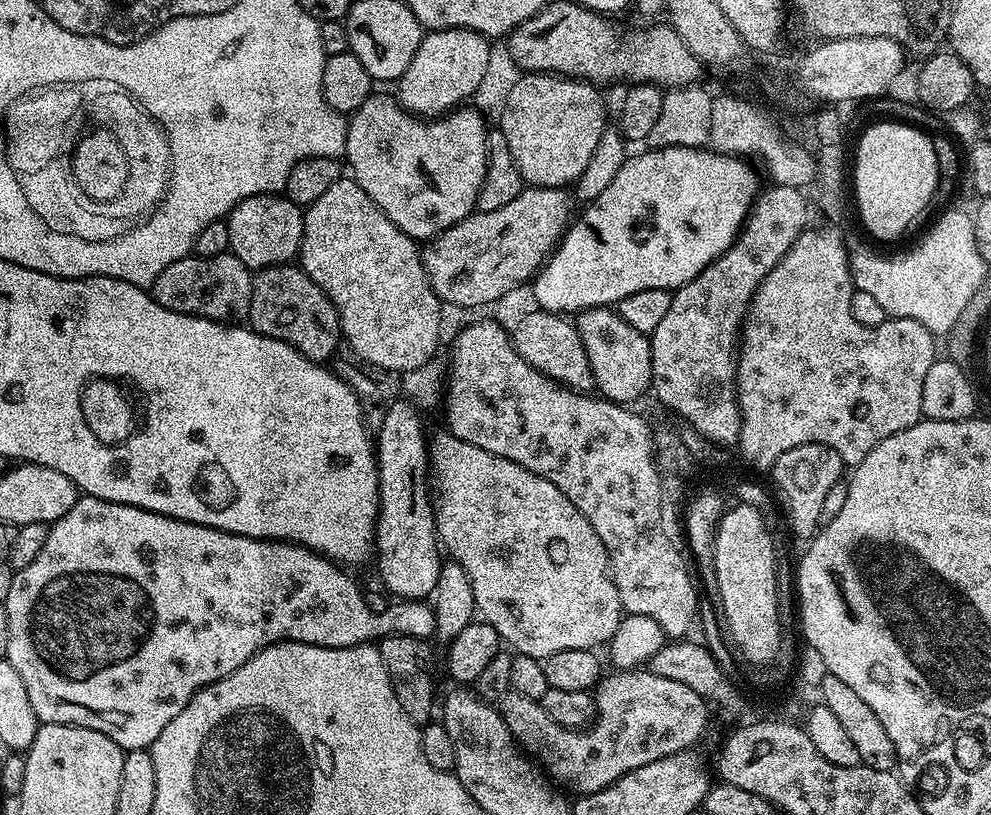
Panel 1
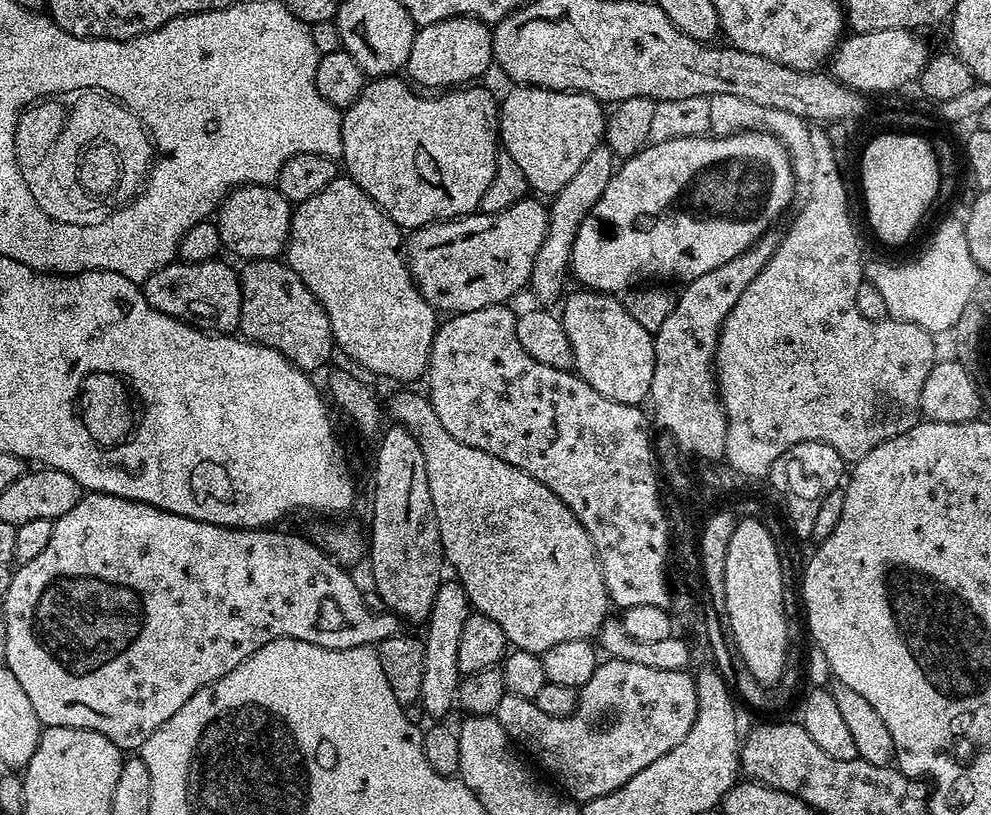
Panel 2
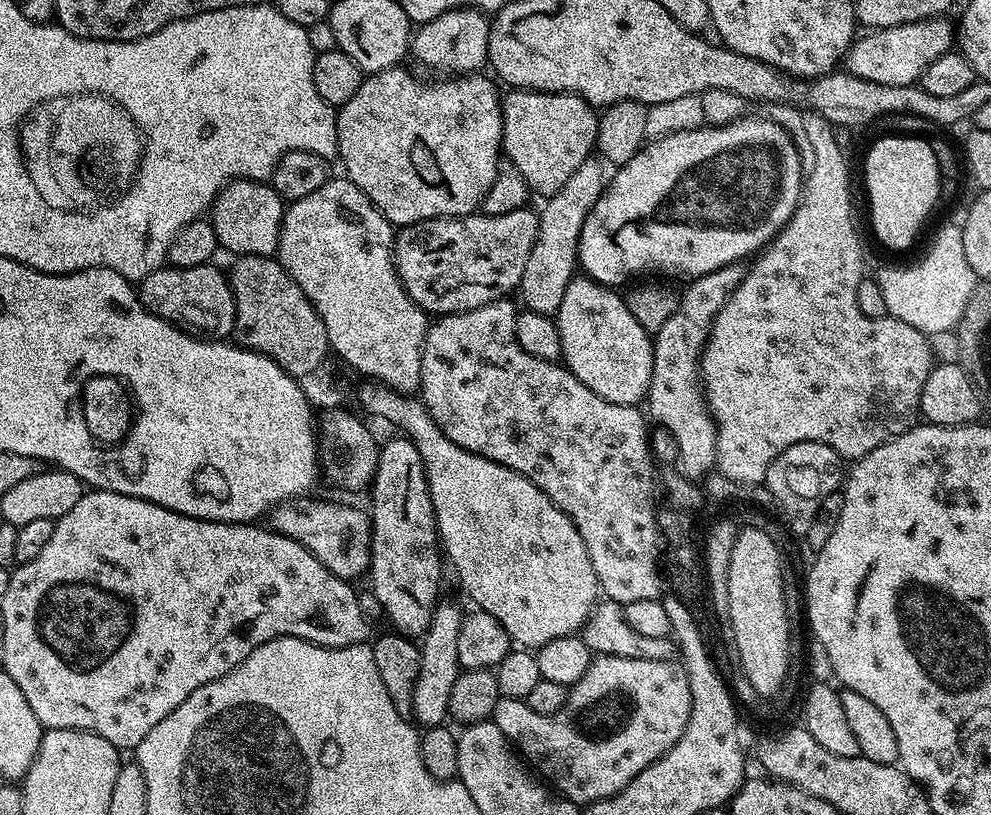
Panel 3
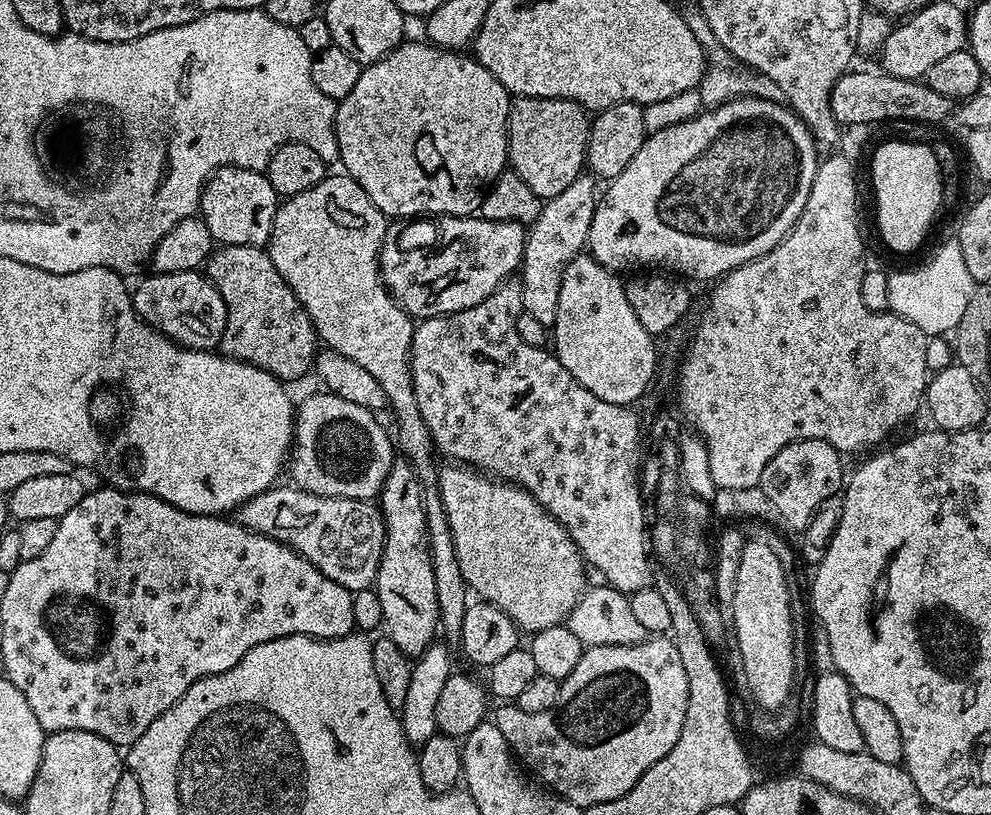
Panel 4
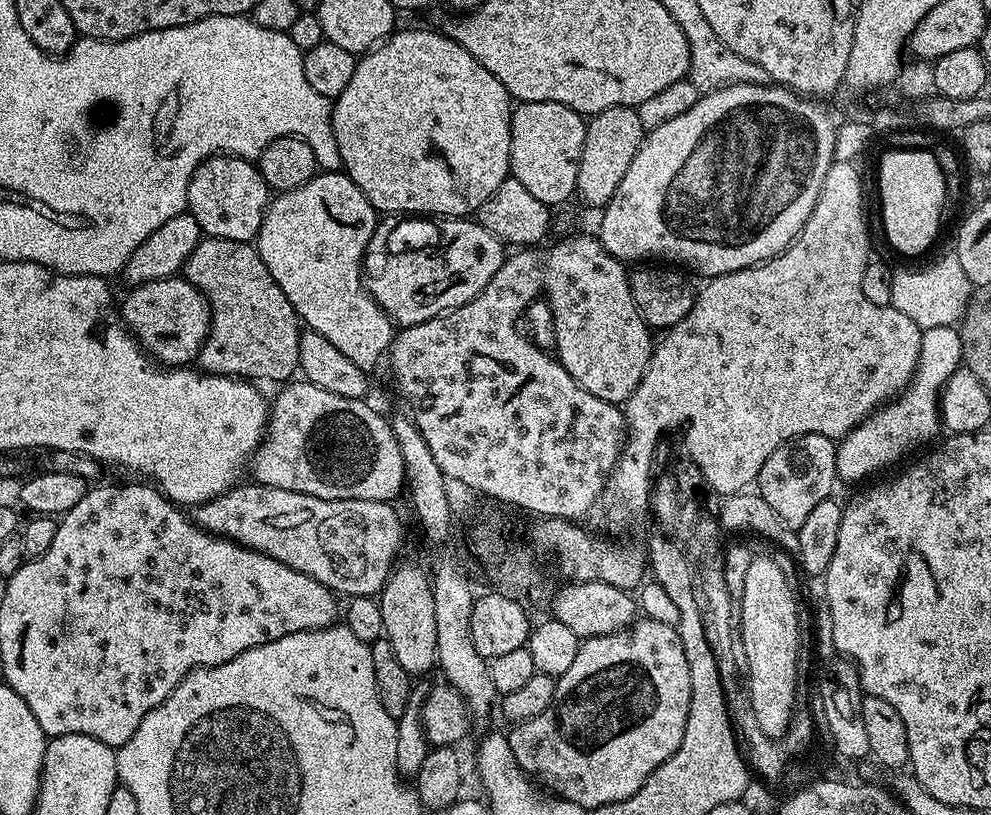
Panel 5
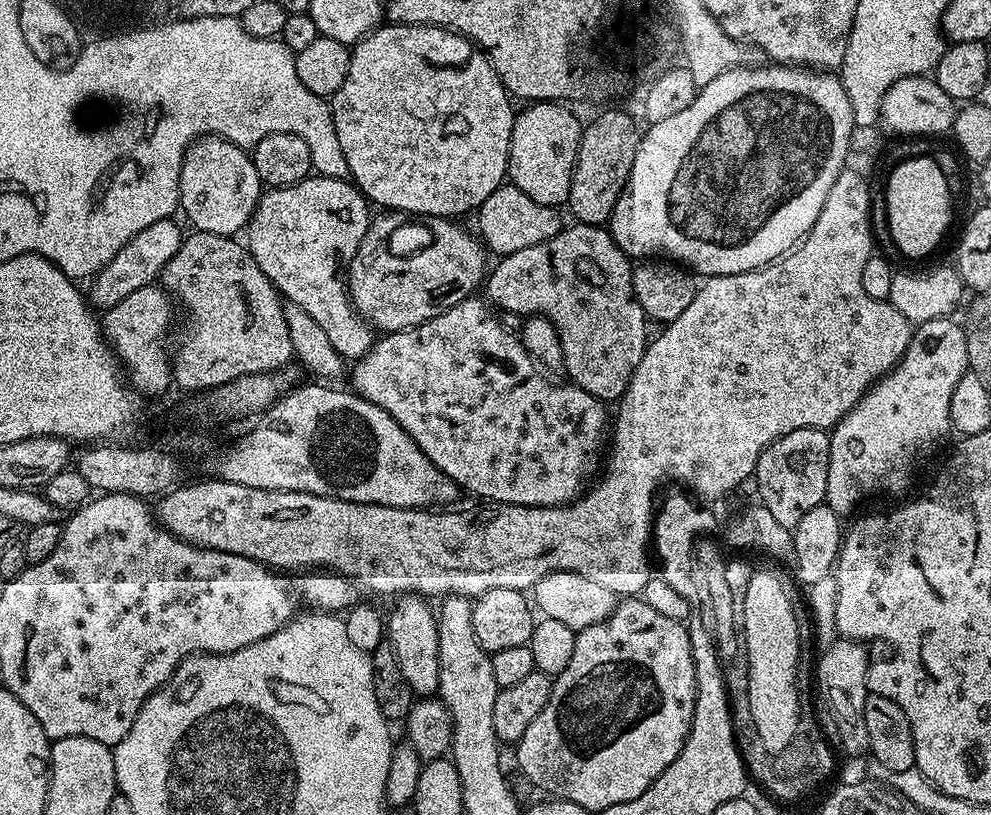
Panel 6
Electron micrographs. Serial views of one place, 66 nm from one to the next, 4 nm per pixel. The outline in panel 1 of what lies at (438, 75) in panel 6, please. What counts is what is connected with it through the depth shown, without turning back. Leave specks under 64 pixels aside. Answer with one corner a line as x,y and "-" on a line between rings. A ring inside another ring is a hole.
373,94
366,98
366,102
362,102
362,106
358,106
356,112
351,113
347,117
346,123
348,133
346,134
346,142
344,143
343,159
346,161
346,168
350,171
351,179
358,182
358,186
362,186
362,190
366,190
366,194
370,194
370,198
380,207
382,214
386,214
386,218
390,218
390,222
394,222
394,226
398,226
398,230
402,230
410,239
417,242
427,242
433,236
440,235
450,226
454,226
458,222
462,222
467,216
473,215
476,208
476,199
478,198
478,190
484,185
484,175
486,174
486,158
488,151
486,150
486,138
489,129
484,128
484,120
475,112
474,109
468,108
472,106
461,106
445,115
443,118
424,119
413,116
399,102
395,95
379,96

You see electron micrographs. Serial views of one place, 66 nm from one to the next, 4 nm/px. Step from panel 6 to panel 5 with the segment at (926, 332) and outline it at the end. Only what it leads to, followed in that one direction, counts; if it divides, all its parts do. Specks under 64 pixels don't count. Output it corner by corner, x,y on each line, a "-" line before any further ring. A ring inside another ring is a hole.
934,326
933,328
925,328
923,331
921,331
920,334
920,353
918,354
918,366
916,367
916,370
914,374
912,375
911,382
908,383
907,387
904,388
903,392
898,396
895,400
889,401
888,404
885,406
882,406
876,410
871,416
868,416
867,419
863,421
857,427
855,430
853,430
849,436
844,437
843,440
839,441
838,447
836,449
836,474
837,477
841,481
844,480
864,480
867,481
869,478
875,477
877,474
875,472
880,472
883,470
883,468
888,468
891,466
891,464
896,464
899,462
900,459
903,458
904,455
907,454
907,452
912,452
915,450
915,448
923,449
925,445
924,443
927,442
927,440
935,441
937,439
936,431
941,431
942,425
940,422
940,391
944,389
944,386
948,379
950,378
950,374
954,374
958,371
958,369
962,366
962,361
964,359
964,355
962,354
962,338
960,337
959,331
953,326

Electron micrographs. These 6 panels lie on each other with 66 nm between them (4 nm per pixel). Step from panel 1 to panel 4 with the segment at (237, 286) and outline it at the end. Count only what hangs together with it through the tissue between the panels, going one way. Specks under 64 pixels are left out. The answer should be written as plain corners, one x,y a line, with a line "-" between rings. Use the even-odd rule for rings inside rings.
203,271
195,272
158,272
148,274
137,288
131,289
132,305
145,324
158,328
166,337
181,348
190,348
194,352
206,352
215,349
228,325
228,307
212,281

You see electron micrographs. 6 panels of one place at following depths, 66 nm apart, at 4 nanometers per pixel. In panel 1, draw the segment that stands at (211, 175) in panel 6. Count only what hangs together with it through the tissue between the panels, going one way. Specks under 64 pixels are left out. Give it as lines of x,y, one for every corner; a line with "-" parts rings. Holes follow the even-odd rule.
283,194
251,196
238,202
226,217
228,226
228,247
249,270
273,268
276,264
287,264
297,259
302,234
304,233
304,214
301,205
289,200

